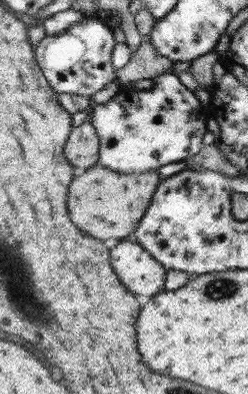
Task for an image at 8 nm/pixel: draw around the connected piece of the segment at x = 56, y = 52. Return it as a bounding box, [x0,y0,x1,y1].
[37,17,119,97]

